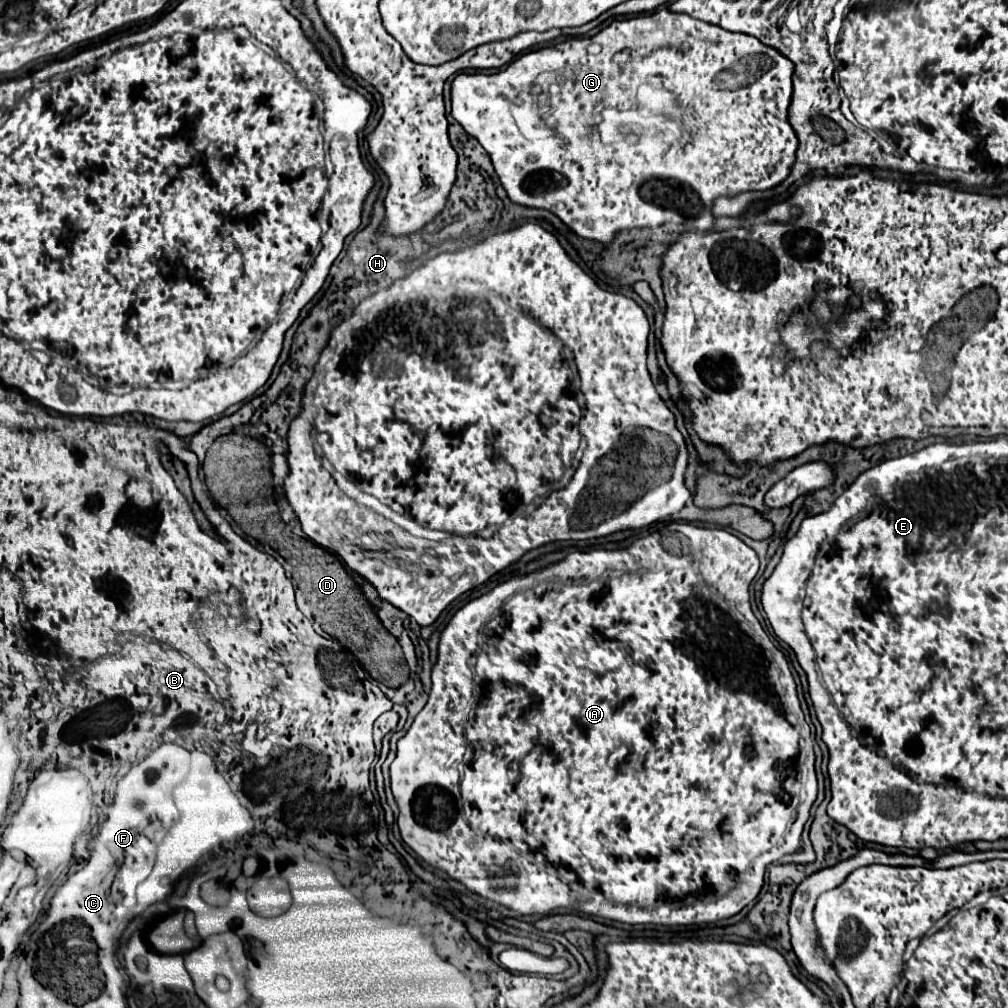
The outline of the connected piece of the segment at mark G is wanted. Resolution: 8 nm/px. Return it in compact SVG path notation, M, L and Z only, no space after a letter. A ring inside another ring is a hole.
M665 7L653 11L653 14L643 15L629 19L614 20L603 31L599 31L595 37L585 37L583 39L567 39L561 41L553 47L541 47L535 51L529 51L521 57L517 57L513 63L509 63L503 71L493 73L493 75L483 75L483 73L461 73L457 75L457 79L453 81L453 89L451 89L451 115L459 121L459 125L471 135L475 137L485 151L489 153L495 173L499 175L509 199L513 203L525 205L525 207L537 207L537 209L547 209L553 215L557 215L569 229L573 229L579 237L585 239L593 239L593 241L601 241L601 243L611 243L613 235L623 231L623 229L631 229L631 227L659 227L663 223L677 223L683 225L687 229L701 229L707 231L713 225L713 213L711 213L711 203L715 197L719 195L735 195L741 191L765 191L775 187L777 183L781 183L787 175L789 175L789 167L793 165L793 153L797 149L797 135L793 133L793 127L789 123L787 117L787 109L791 103L791 93L793 93L793 83L791 83L791 75L793 75L793 63L789 63L789 59L785 59L779 51L773 51L771 47L763 45L759 39L749 37L745 33L729 33L723 27L711 25L711 23L703 23L697 21L685 13L671 13ZM523 99L535 99L537 101L537 111L541 111L541 119L539 119L539 133L535 133L535 137L527 137L527 133L521 131L521 127L517 125L515 117L513 117L513 105L521 105ZM639 101L651 108L651 113L647 113L645 121L641 123L639 129L631 129L631 127L621 127L621 141L603 145L599 141L599 135L595 133L595 123L601 121L599 115L593 113L595 105L601 103L603 107L617 107L619 111L627 111L631 107L639 109Z

